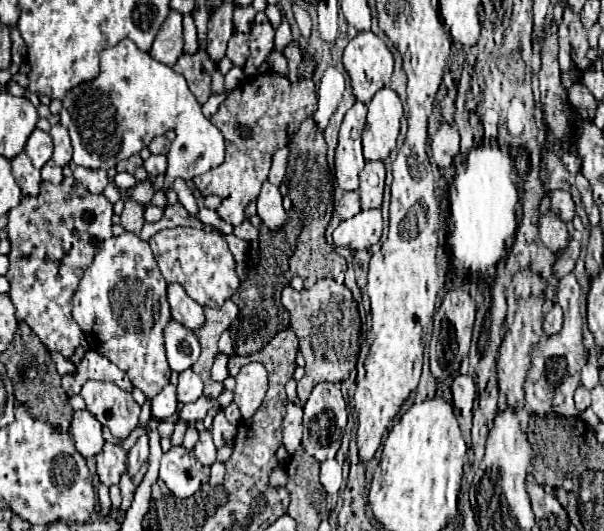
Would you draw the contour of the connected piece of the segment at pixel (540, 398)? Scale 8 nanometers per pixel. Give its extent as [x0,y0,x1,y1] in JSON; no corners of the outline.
[522,273,588,419]

